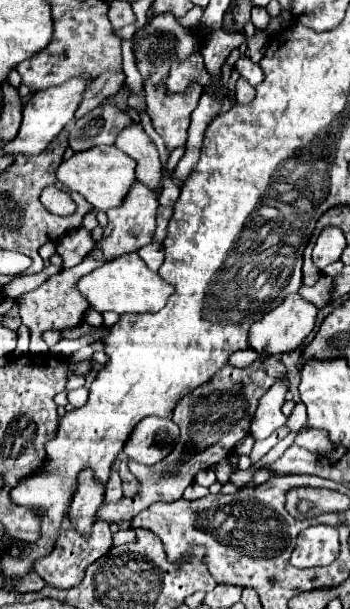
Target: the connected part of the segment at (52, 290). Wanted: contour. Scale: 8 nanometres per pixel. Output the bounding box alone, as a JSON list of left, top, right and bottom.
[18,255,100,355]

